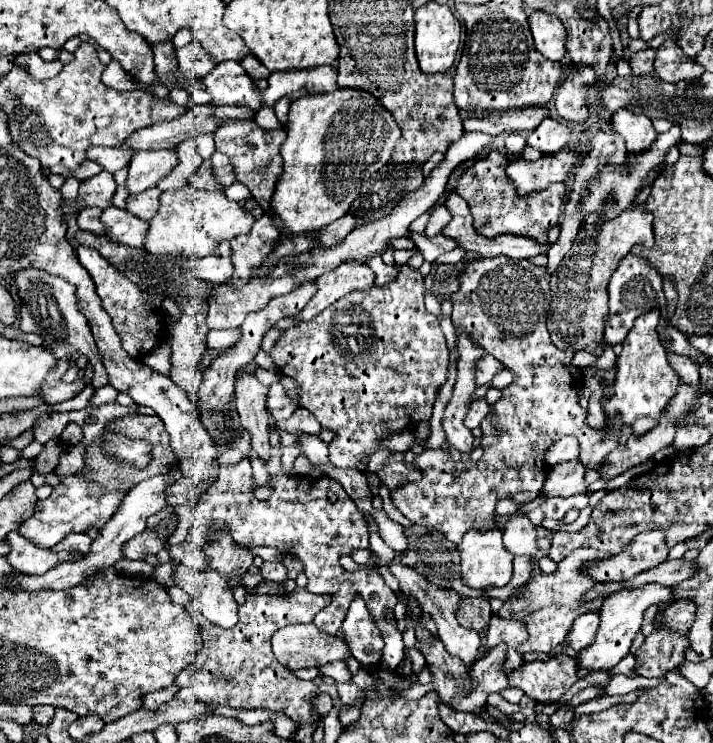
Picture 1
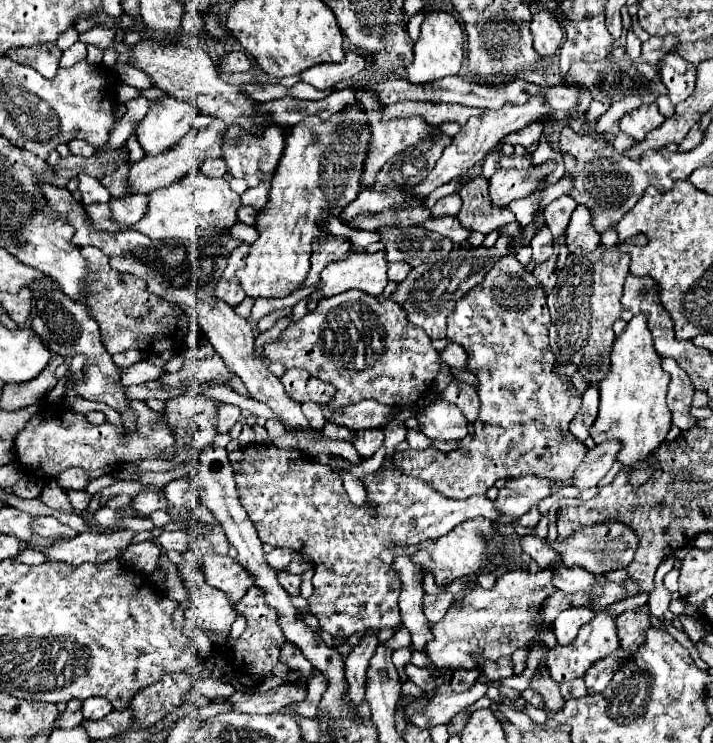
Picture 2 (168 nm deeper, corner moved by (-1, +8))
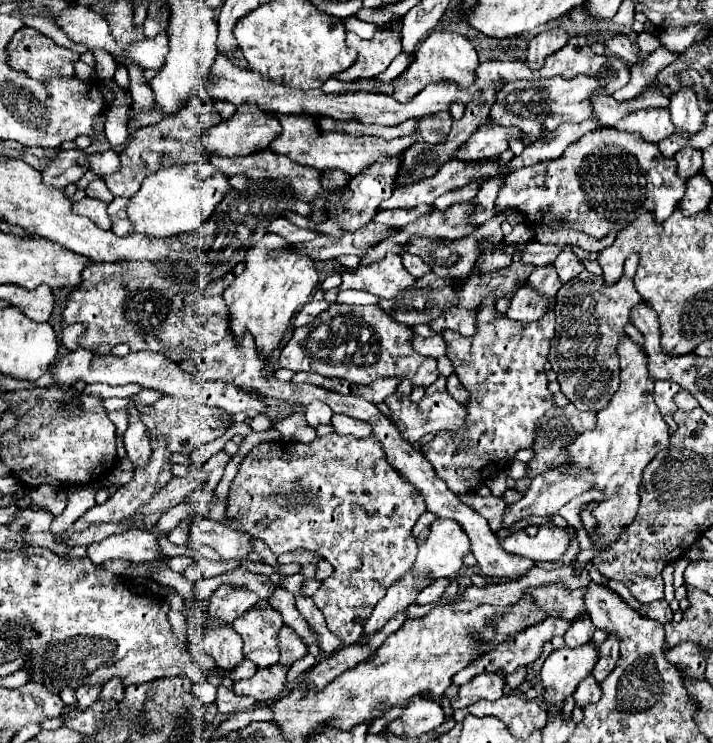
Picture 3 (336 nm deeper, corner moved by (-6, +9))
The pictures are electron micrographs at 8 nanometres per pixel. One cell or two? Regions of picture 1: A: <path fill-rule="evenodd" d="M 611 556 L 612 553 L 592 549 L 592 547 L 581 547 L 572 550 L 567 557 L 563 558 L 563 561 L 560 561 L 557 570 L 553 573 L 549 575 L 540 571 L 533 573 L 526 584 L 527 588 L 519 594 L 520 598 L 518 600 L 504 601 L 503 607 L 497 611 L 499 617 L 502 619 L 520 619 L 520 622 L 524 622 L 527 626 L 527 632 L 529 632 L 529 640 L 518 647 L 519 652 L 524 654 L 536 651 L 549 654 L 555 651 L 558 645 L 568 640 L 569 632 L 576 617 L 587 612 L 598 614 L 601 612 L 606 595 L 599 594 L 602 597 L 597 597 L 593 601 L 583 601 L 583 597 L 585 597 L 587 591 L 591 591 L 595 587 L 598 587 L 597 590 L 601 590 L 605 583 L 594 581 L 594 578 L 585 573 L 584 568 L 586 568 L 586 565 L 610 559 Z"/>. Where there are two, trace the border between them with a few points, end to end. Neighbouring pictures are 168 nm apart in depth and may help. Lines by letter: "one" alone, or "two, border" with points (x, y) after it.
A: one

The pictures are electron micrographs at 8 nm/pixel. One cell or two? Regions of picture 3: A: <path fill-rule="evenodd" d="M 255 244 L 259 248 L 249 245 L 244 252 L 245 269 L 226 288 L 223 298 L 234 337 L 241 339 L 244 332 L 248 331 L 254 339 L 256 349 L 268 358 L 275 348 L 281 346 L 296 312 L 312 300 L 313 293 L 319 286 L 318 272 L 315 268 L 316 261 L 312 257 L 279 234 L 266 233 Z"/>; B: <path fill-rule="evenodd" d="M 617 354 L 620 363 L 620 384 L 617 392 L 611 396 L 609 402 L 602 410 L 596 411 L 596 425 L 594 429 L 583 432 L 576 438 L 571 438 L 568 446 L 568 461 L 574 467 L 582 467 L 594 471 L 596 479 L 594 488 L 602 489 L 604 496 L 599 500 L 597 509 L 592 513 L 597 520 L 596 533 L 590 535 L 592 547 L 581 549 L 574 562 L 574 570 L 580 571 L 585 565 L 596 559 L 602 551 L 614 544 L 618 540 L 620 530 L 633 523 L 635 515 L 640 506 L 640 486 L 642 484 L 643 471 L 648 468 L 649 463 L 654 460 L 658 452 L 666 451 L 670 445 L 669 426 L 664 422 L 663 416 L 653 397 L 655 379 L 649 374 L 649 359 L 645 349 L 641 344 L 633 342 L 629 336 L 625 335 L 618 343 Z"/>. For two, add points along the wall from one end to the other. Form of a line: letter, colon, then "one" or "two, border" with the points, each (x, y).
A: one
B: one

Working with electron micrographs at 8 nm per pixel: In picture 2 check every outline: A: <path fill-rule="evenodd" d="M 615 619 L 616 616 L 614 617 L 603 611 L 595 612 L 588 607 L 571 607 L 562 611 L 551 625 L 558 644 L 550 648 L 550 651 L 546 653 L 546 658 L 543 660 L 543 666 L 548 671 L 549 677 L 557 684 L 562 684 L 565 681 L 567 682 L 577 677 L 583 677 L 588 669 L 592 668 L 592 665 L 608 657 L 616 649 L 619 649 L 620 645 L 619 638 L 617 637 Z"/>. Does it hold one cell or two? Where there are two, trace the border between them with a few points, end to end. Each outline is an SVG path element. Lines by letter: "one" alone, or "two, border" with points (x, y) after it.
A: two, border (596, 612), (591, 620), (577, 632), (574, 638), (566, 644), (558, 644)

